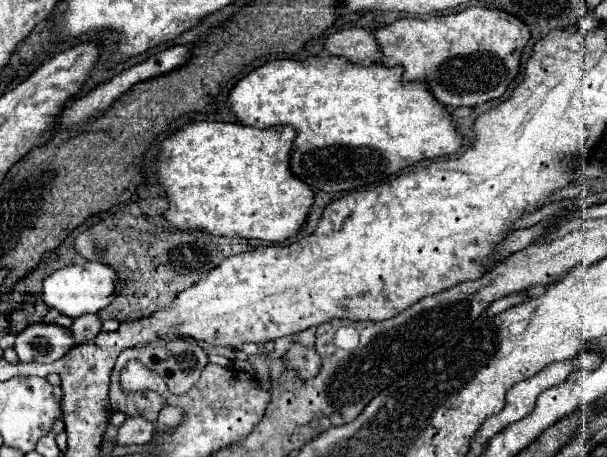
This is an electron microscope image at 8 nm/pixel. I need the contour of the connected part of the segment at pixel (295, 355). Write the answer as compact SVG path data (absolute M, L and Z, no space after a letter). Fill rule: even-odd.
M294 341L286 355L290 357L288 367L290 369L298 369L300 379L310 379L310 377L318 375L322 363L320 363L320 357L318 357L314 347L308 349L308 347L302 347L298 341Z

